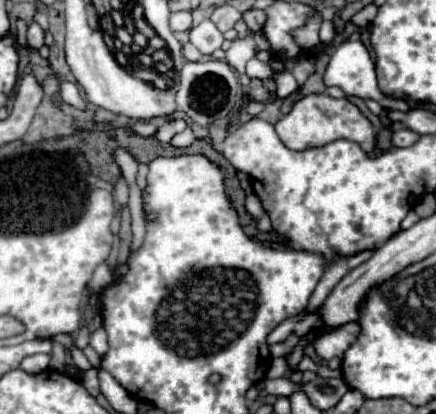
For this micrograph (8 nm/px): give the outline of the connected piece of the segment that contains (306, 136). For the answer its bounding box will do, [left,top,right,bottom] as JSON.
[275,94,375,154]

